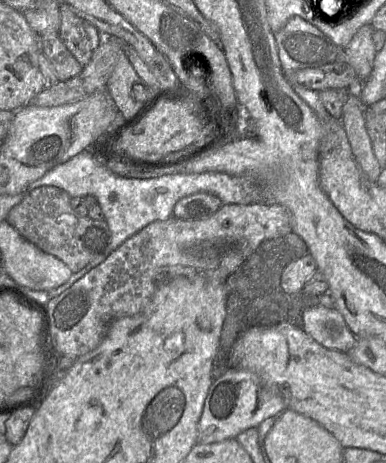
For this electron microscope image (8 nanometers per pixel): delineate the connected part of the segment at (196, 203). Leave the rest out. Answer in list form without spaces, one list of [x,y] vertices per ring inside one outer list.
[[[195,193],[181,198],[174,206],[172,216],[184,220],[206,219],[222,207],[222,201],[209,193]]]

